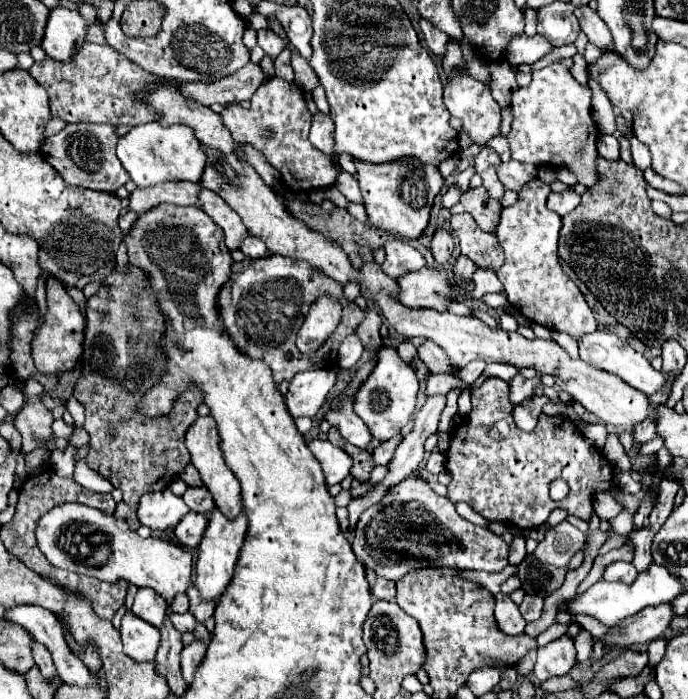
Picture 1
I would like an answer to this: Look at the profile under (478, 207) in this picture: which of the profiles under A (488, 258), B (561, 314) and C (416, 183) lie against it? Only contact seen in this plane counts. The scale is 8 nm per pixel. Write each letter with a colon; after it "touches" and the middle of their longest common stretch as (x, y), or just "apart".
A: touches (478, 224)
B: touches (499, 220)
C: apart

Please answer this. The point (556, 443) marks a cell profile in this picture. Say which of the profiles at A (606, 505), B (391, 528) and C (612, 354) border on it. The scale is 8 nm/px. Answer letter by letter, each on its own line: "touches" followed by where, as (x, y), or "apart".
A: touches (597, 492)
B: touches (450, 499)
C: apart

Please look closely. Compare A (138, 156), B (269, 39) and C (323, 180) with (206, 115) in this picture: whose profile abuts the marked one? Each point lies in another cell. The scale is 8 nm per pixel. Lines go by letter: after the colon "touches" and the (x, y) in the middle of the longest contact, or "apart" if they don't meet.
A: touches (187, 127)
B: apart
C: touches (228, 129)

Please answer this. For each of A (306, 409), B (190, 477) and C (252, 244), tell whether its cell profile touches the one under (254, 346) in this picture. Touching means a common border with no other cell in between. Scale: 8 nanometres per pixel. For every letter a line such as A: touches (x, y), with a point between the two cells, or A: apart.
A: touches (305, 370)
B: apart
C: touches (257, 257)

